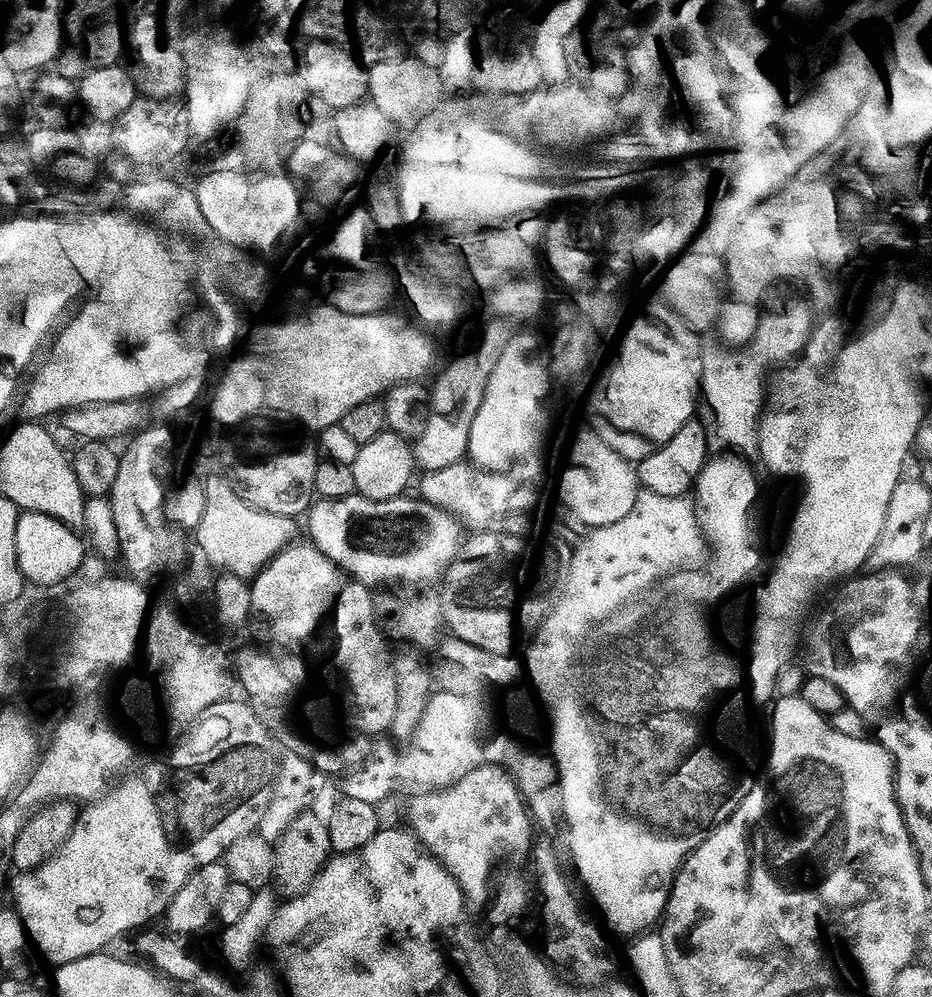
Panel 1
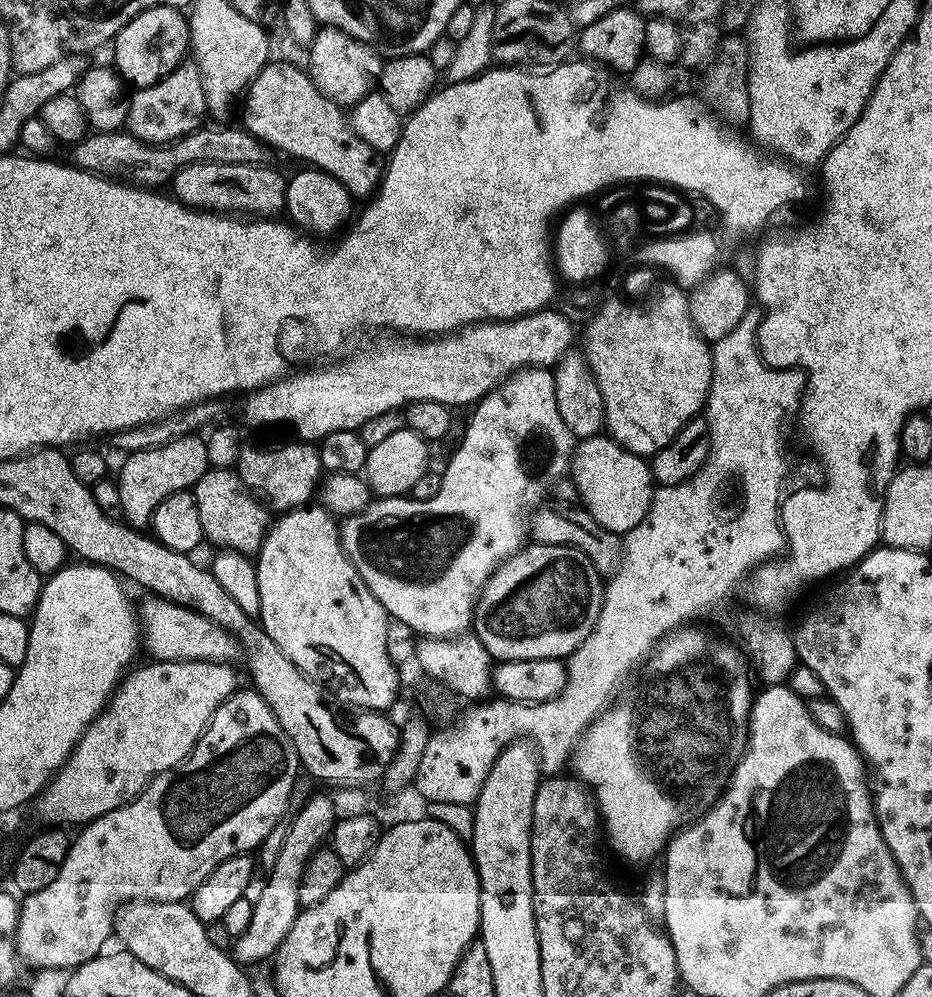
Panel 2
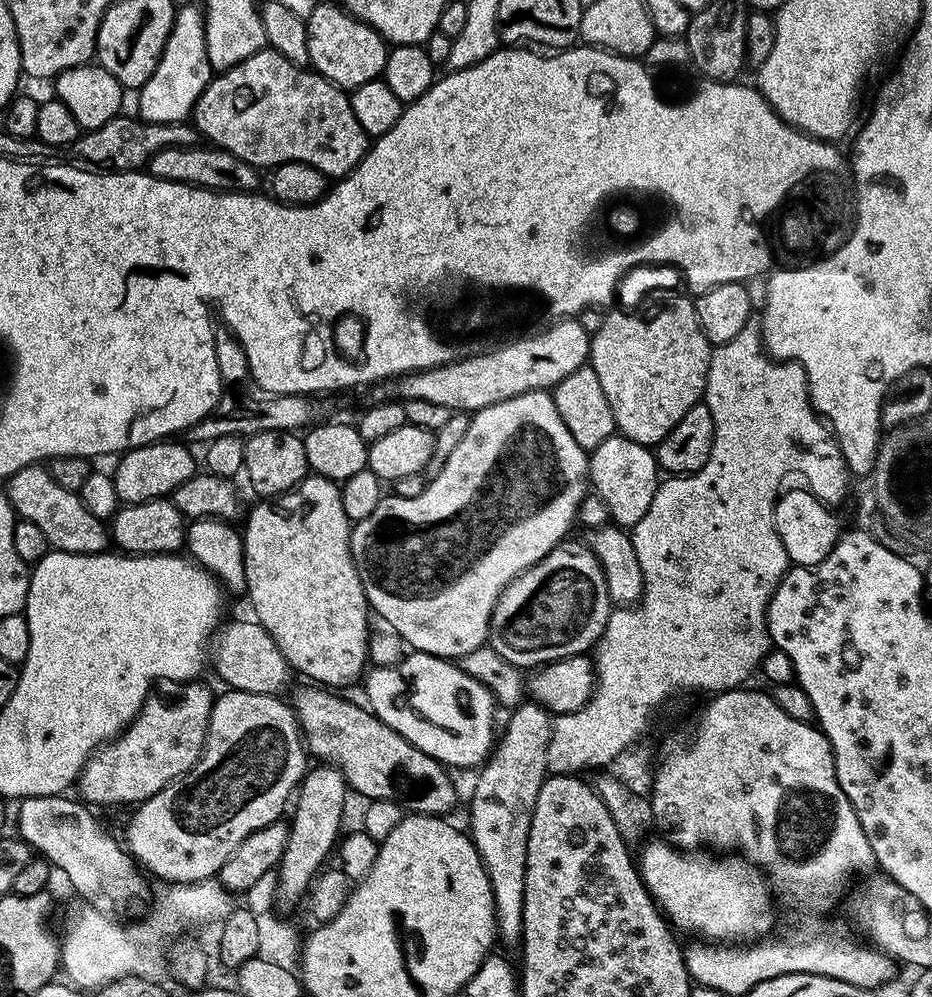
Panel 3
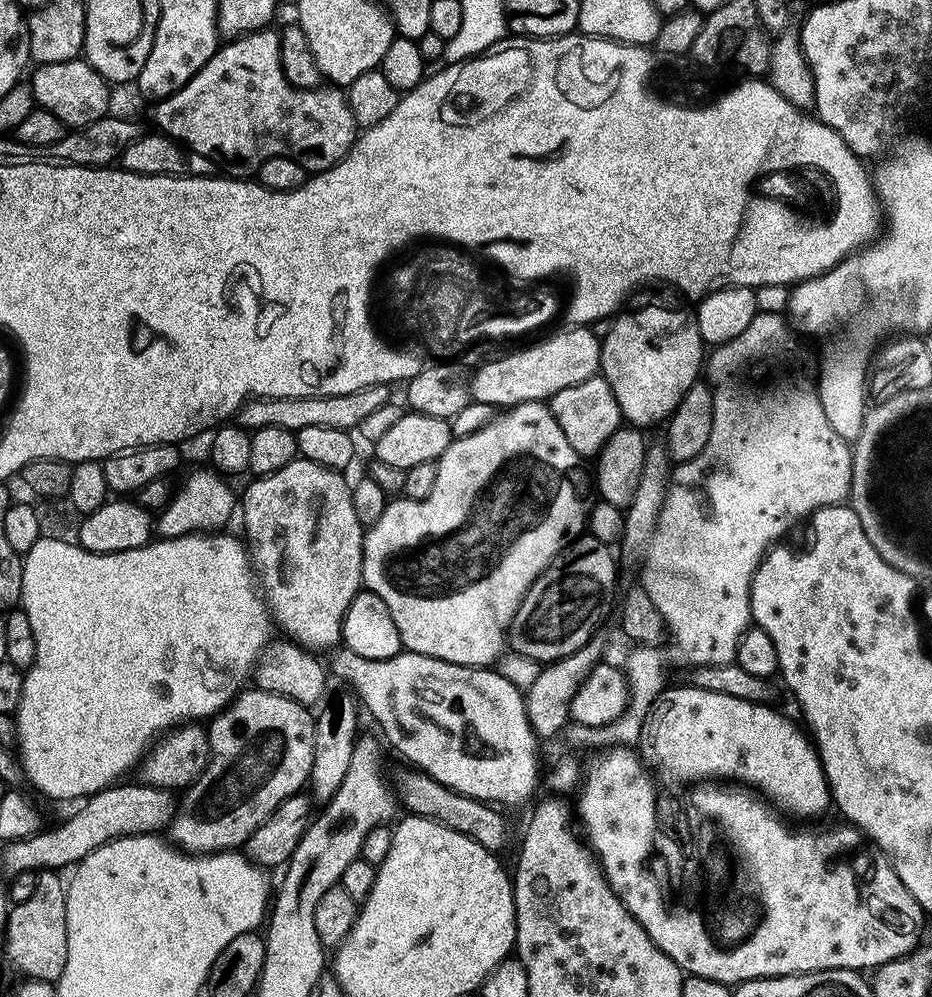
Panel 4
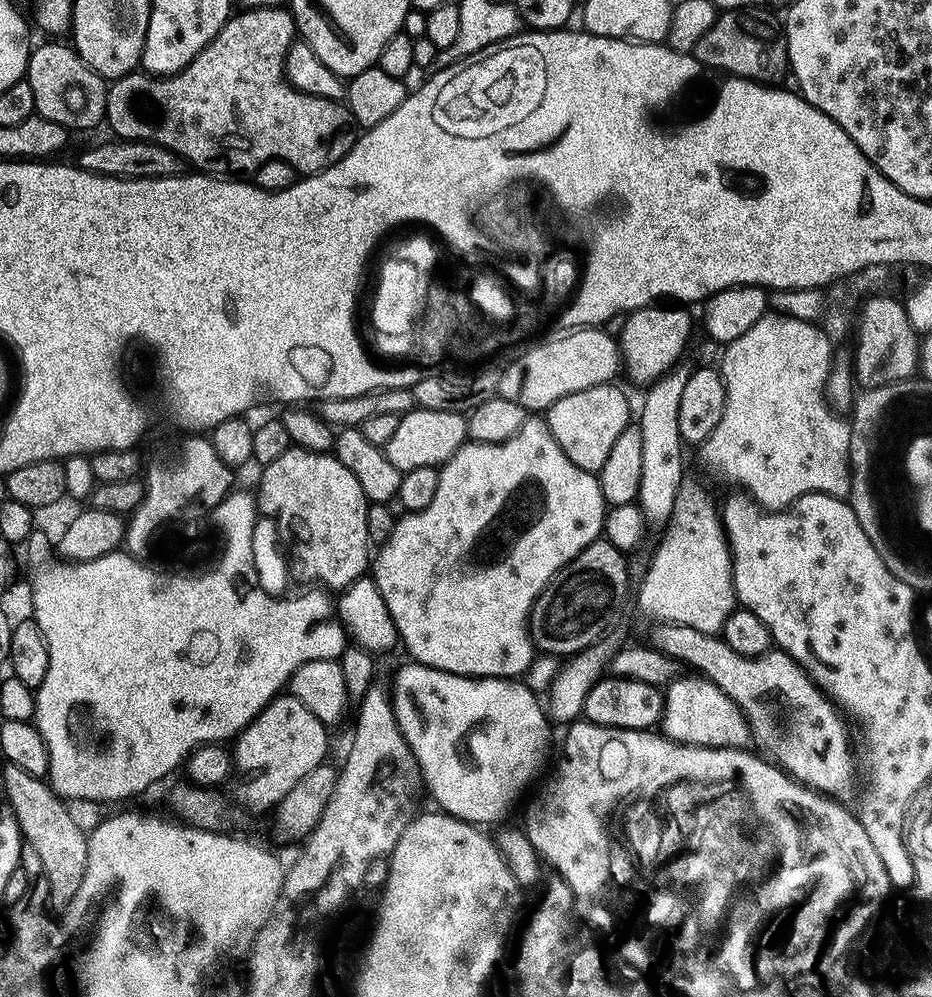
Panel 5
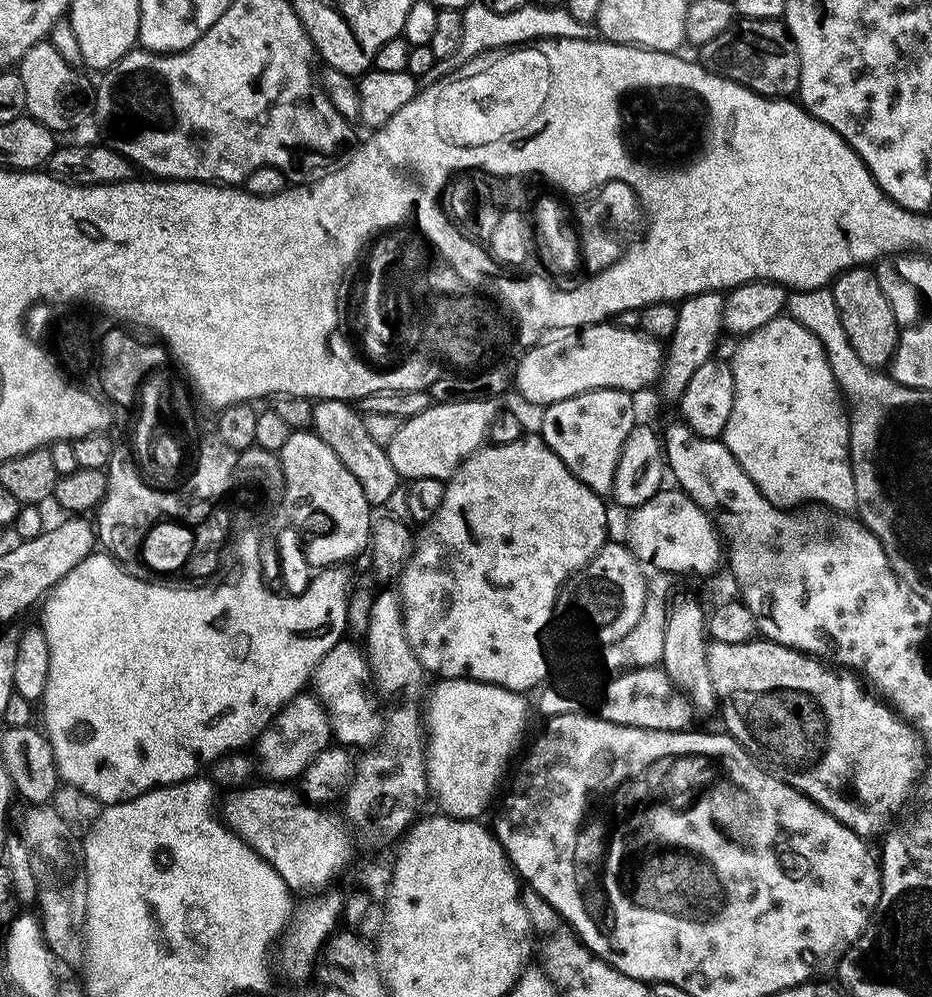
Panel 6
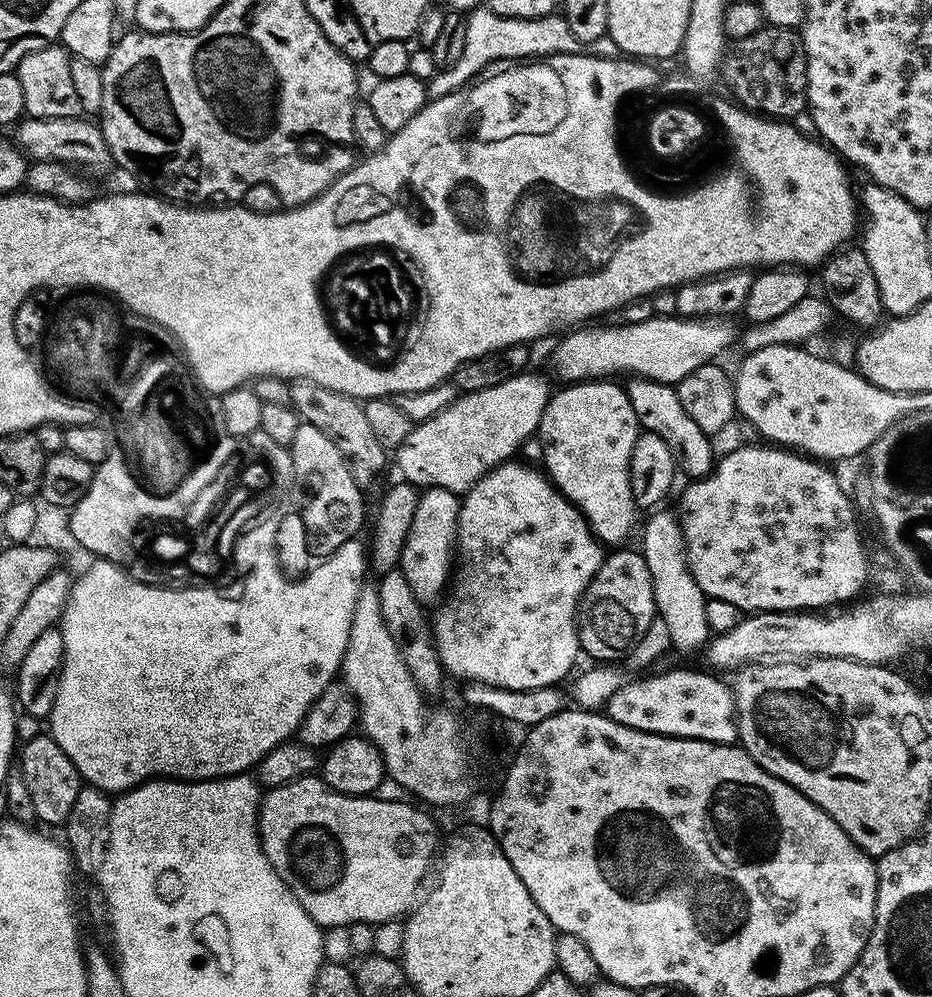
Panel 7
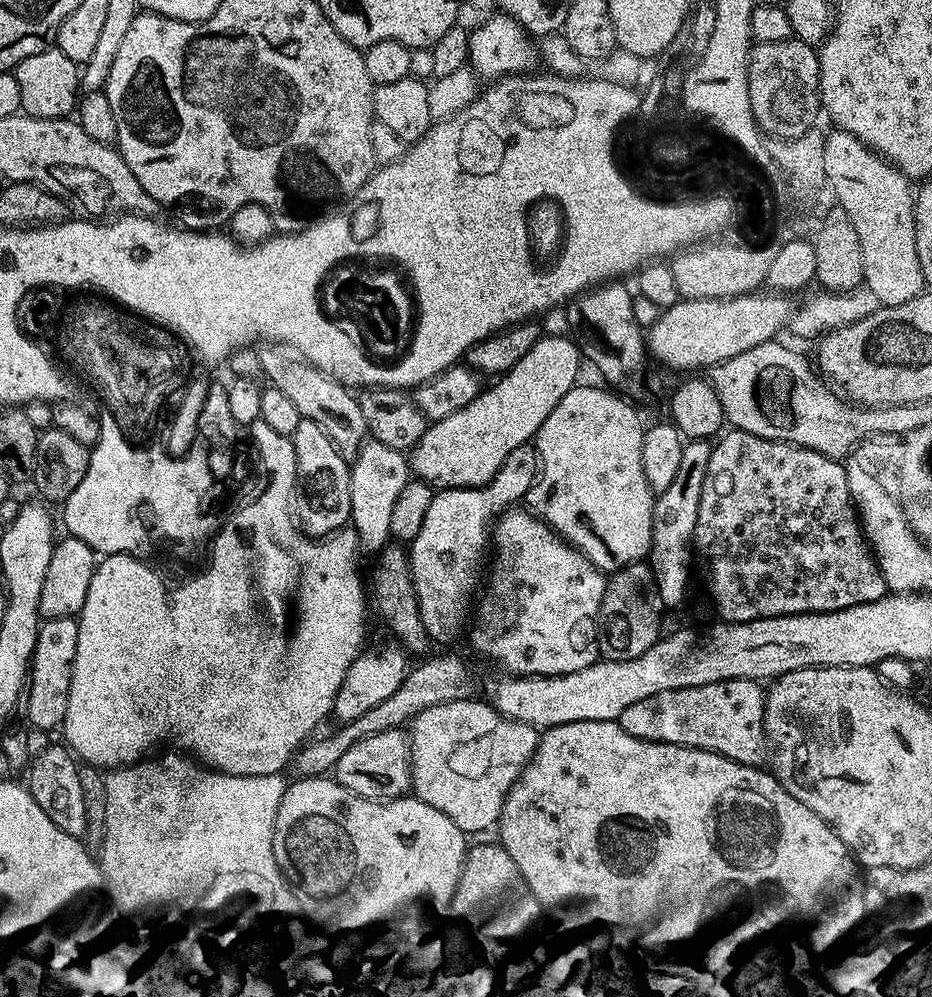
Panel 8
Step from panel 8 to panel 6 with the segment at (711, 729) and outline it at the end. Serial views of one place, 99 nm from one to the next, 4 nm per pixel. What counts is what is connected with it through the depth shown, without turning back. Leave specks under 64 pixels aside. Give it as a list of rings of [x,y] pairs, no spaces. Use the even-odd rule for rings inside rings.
[[[663,667],[633,668],[613,675],[612,681],[599,693],[600,708],[598,714],[606,722],[622,726],[649,728],[650,730],[670,730],[683,732],[694,715],[692,701],[679,691]]]

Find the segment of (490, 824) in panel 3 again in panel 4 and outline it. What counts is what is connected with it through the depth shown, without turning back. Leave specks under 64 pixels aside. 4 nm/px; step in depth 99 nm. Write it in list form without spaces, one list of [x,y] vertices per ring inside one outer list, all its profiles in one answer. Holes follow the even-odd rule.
[[[593,638],[587,644],[583,644],[574,654],[564,656],[561,660],[545,663],[540,669],[534,684],[523,693],[525,714],[533,731],[541,741],[546,742],[551,736],[556,736],[565,731],[570,717],[568,707],[578,690],[578,686],[590,674],[595,664],[601,663],[604,652],[604,644],[600,638]]]

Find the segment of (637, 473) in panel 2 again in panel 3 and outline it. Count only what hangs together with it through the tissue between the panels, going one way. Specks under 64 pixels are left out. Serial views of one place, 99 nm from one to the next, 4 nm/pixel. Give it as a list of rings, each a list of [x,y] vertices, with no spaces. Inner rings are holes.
[[[614,434],[602,442],[602,446],[591,449],[588,457],[588,479],[595,495],[601,496],[606,502],[611,519],[620,526],[631,526],[639,522],[642,514],[650,510],[650,502],[654,502],[656,485],[658,483],[658,465],[656,463],[656,453],[649,445],[639,444],[625,436]]]

